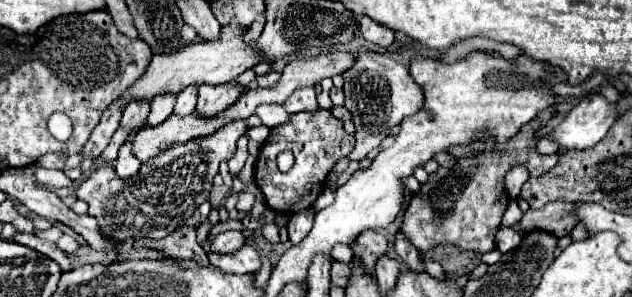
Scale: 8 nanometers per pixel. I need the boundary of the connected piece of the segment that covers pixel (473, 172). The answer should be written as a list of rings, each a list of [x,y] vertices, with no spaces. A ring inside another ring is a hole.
[[[532,123],[514,139],[510,139],[504,147],[494,147],[484,143],[478,143],[474,147],[454,147],[450,149],[450,155],[458,159],[452,167],[440,167],[434,175],[430,175],[428,183],[422,185],[422,189],[412,197],[404,221],[402,221],[402,235],[418,247],[418,251],[428,253],[430,249],[438,245],[454,245],[458,249],[470,249],[470,251],[492,251],[494,249],[494,237],[500,229],[502,215],[506,211],[506,205],[510,201],[508,193],[504,191],[504,175],[508,169],[516,165],[524,167],[540,167],[540,173],[552,169],[558,163],[558,155],[538,155],[536,153],[536,141],[534,141],[534,129]]]

